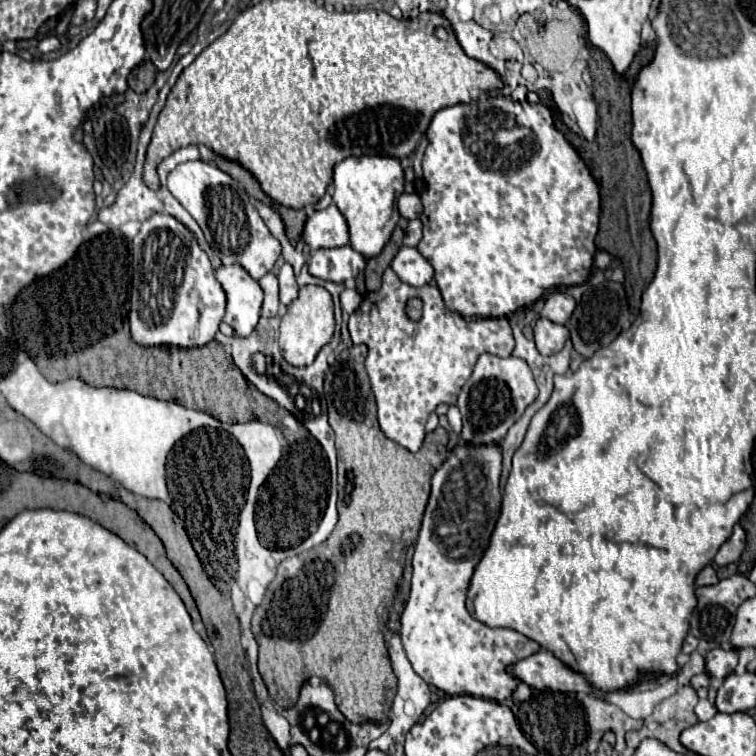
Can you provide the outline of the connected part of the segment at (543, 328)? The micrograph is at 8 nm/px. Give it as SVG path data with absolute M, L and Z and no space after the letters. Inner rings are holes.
M538 318L534 326L534 340L540 354L556 354L562 350L568 338L568 328L562 324L554 324L548 318Z

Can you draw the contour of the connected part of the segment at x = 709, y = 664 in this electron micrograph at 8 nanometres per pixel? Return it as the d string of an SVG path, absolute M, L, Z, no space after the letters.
M714 648L706 654L706 672L712 678L728 676L738 664L738 652L732 648Z

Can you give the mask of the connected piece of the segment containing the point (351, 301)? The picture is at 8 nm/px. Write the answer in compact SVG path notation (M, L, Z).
M344 288L344 290L342 290L342 294L340 294L342 308L344 308L348 314L350 314L350 312L354 312L354 310L358 308L360 300L362 300L362 296L360 296L356 290L350 290L350 288Z

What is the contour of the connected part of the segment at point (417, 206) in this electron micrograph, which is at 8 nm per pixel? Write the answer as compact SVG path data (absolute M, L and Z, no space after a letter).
M402 194L402 196L398 198L398 210L400 210L400 214L402 214L406 220L420 218L420 214L422 214L420 196L418 196L418 194Z

